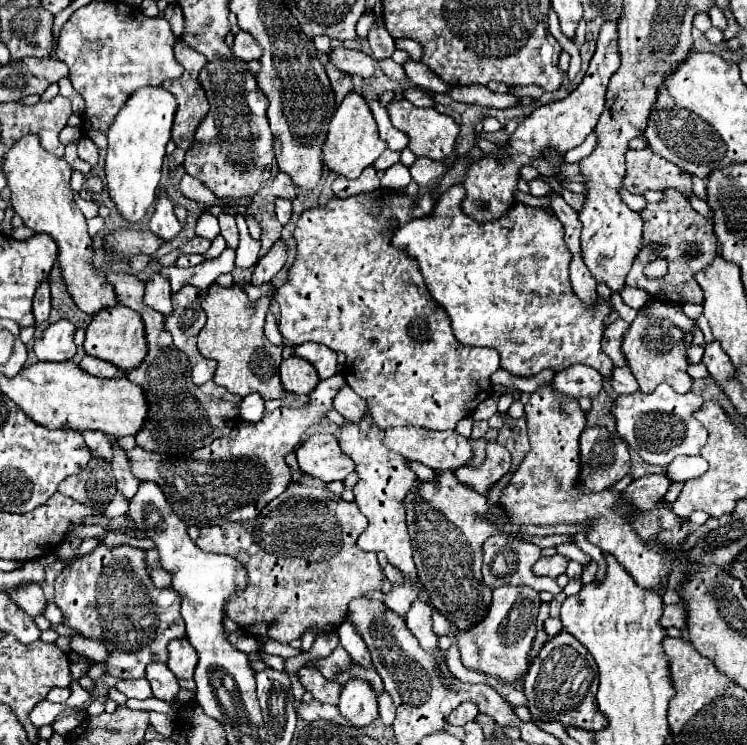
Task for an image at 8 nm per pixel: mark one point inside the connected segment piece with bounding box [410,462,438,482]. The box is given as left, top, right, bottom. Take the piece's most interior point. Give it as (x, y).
(426, 475)

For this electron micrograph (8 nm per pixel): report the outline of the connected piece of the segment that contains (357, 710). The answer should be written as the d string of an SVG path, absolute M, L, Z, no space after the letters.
M360 678L350 680L342 688L338 710L340 710L340 716L346 718L352 726L356 726L356 728L368 726L378 716L376 694L368 682L364 682Z

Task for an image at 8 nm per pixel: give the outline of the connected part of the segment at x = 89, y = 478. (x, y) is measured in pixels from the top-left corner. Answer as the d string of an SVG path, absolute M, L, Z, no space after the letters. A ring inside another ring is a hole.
M92 456L84 472L80 472L80 476L66 478L60 484L58 492L68 498L74 498L80 504L104 510L116 494L116 480L112 474L112 464Z

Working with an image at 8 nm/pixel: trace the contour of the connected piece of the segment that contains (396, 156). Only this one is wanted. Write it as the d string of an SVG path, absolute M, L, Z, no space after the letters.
M384 150L382 156L372 164L374 170L388 170L392 164L396 164L400 160L400 152L394 152L394 150Z

